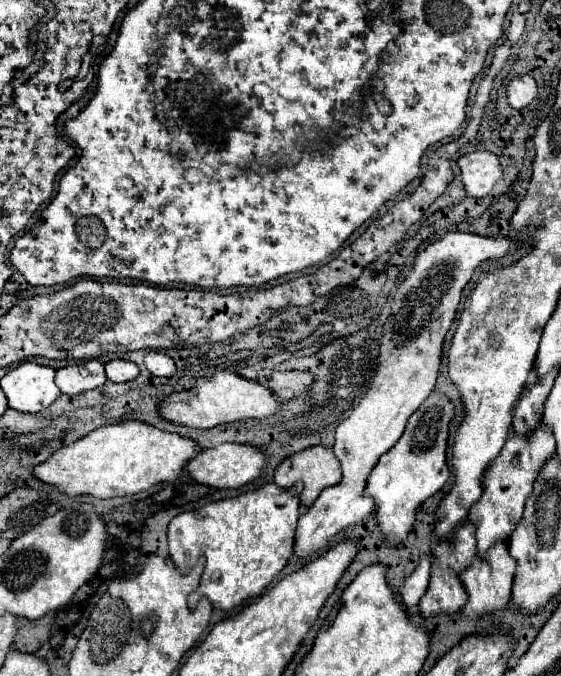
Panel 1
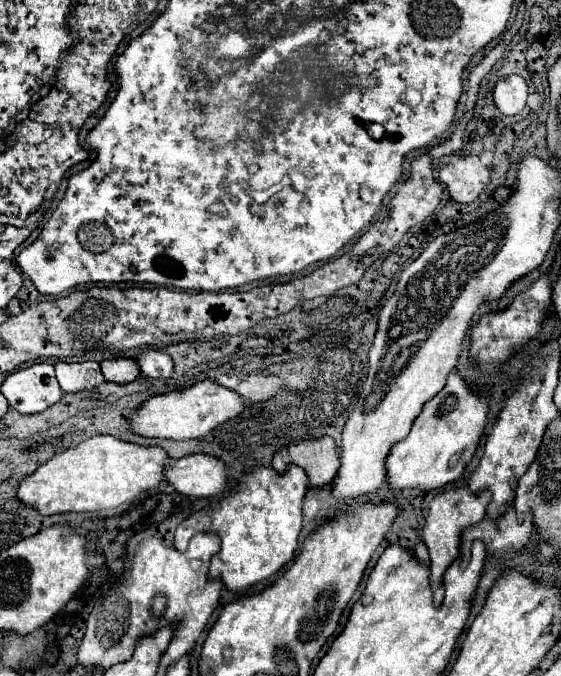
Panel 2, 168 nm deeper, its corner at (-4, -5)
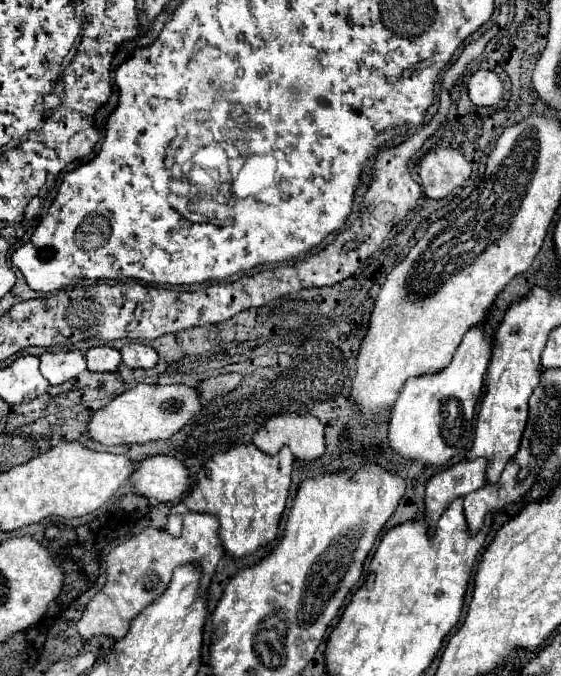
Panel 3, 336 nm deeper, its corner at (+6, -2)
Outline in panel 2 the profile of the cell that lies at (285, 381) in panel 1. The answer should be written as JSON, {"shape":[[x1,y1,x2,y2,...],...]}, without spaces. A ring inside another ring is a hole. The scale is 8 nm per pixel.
{"shape":[[249,375,247,381,237,387,237,393,243,395,251,403,269,401,275,395,279,395,285,389,283,381,279,377,265,377,265,375]]}

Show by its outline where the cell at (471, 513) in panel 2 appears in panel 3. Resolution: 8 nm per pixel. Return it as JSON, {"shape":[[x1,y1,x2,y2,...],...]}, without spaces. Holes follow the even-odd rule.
{"shape":[[463,458,461,462,437,472,425,488,425,518,431,522,439,520,455,498,481,488,485,484,485,466,485,458]]}

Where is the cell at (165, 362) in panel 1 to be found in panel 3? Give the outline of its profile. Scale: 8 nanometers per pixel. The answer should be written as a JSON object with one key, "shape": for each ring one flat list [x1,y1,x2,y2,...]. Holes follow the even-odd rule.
{"shape":[[125,344,121,348,121,356,123,356,123,362,129,366,129,368,153,368,159,360,157,352,151,348,151,346,145,346,145,344]]}

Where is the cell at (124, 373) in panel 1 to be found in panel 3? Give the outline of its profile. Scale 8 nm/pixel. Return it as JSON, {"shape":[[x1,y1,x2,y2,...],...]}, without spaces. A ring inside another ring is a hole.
{"shape":[[99,346,99,348,87,350,85,360,87,360,87,368,91,372,115,372,121,364,121,354,115,348]]}

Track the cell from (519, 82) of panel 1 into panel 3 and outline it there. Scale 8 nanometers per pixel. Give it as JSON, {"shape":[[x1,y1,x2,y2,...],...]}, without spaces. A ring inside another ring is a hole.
{"shape":[[479,70,467,80,469,100,475,106,497,106,503,100,503,84,495,72]]}

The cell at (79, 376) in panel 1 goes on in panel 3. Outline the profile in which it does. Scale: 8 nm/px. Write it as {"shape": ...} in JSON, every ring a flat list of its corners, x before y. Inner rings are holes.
{"shape":[[79,350,43,352,39,358,41,374,49,380,49,384,63,384,67,380,73,380,79,372,87,370,85,356]]}

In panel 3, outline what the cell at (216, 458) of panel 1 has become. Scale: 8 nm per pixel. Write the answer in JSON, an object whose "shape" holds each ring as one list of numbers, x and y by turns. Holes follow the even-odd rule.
{"shape":[[149,456,137,462,129,482,135,486,137,494,149,500,171,502,189,490,189,472,181,462,169,456]]}

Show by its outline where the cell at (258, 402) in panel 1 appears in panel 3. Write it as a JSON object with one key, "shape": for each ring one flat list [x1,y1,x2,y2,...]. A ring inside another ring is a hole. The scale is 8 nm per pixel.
{"shape":[[137,384,113,398,107,406,91,414,87,432,95,442,117,446,117,444,145,444,153,440,167,440,179,432,197,412,201,410,199,392,189,386,149,386]]}

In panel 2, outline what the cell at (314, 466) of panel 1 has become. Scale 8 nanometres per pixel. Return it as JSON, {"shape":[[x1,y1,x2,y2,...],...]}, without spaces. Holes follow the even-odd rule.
{"shape":[[331,437,283,447,279,455,275,455,273,459,273,469,277,473,285,473,289,465,299,465,307,473,311,487,329,485,341,467,339,455]]}

